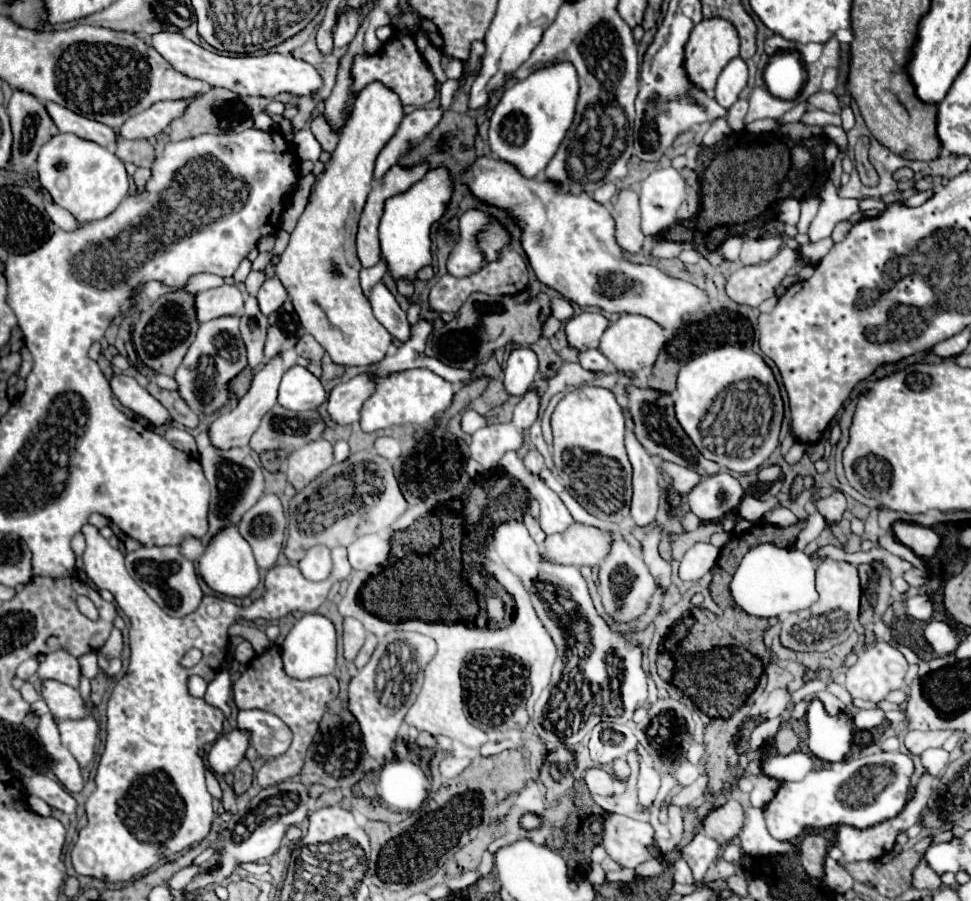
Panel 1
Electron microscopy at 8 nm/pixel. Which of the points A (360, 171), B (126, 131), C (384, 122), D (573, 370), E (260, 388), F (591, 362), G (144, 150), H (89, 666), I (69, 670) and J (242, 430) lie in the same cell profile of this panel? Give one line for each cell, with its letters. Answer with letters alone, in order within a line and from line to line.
A C
B
D
E J
F
G
H
I

